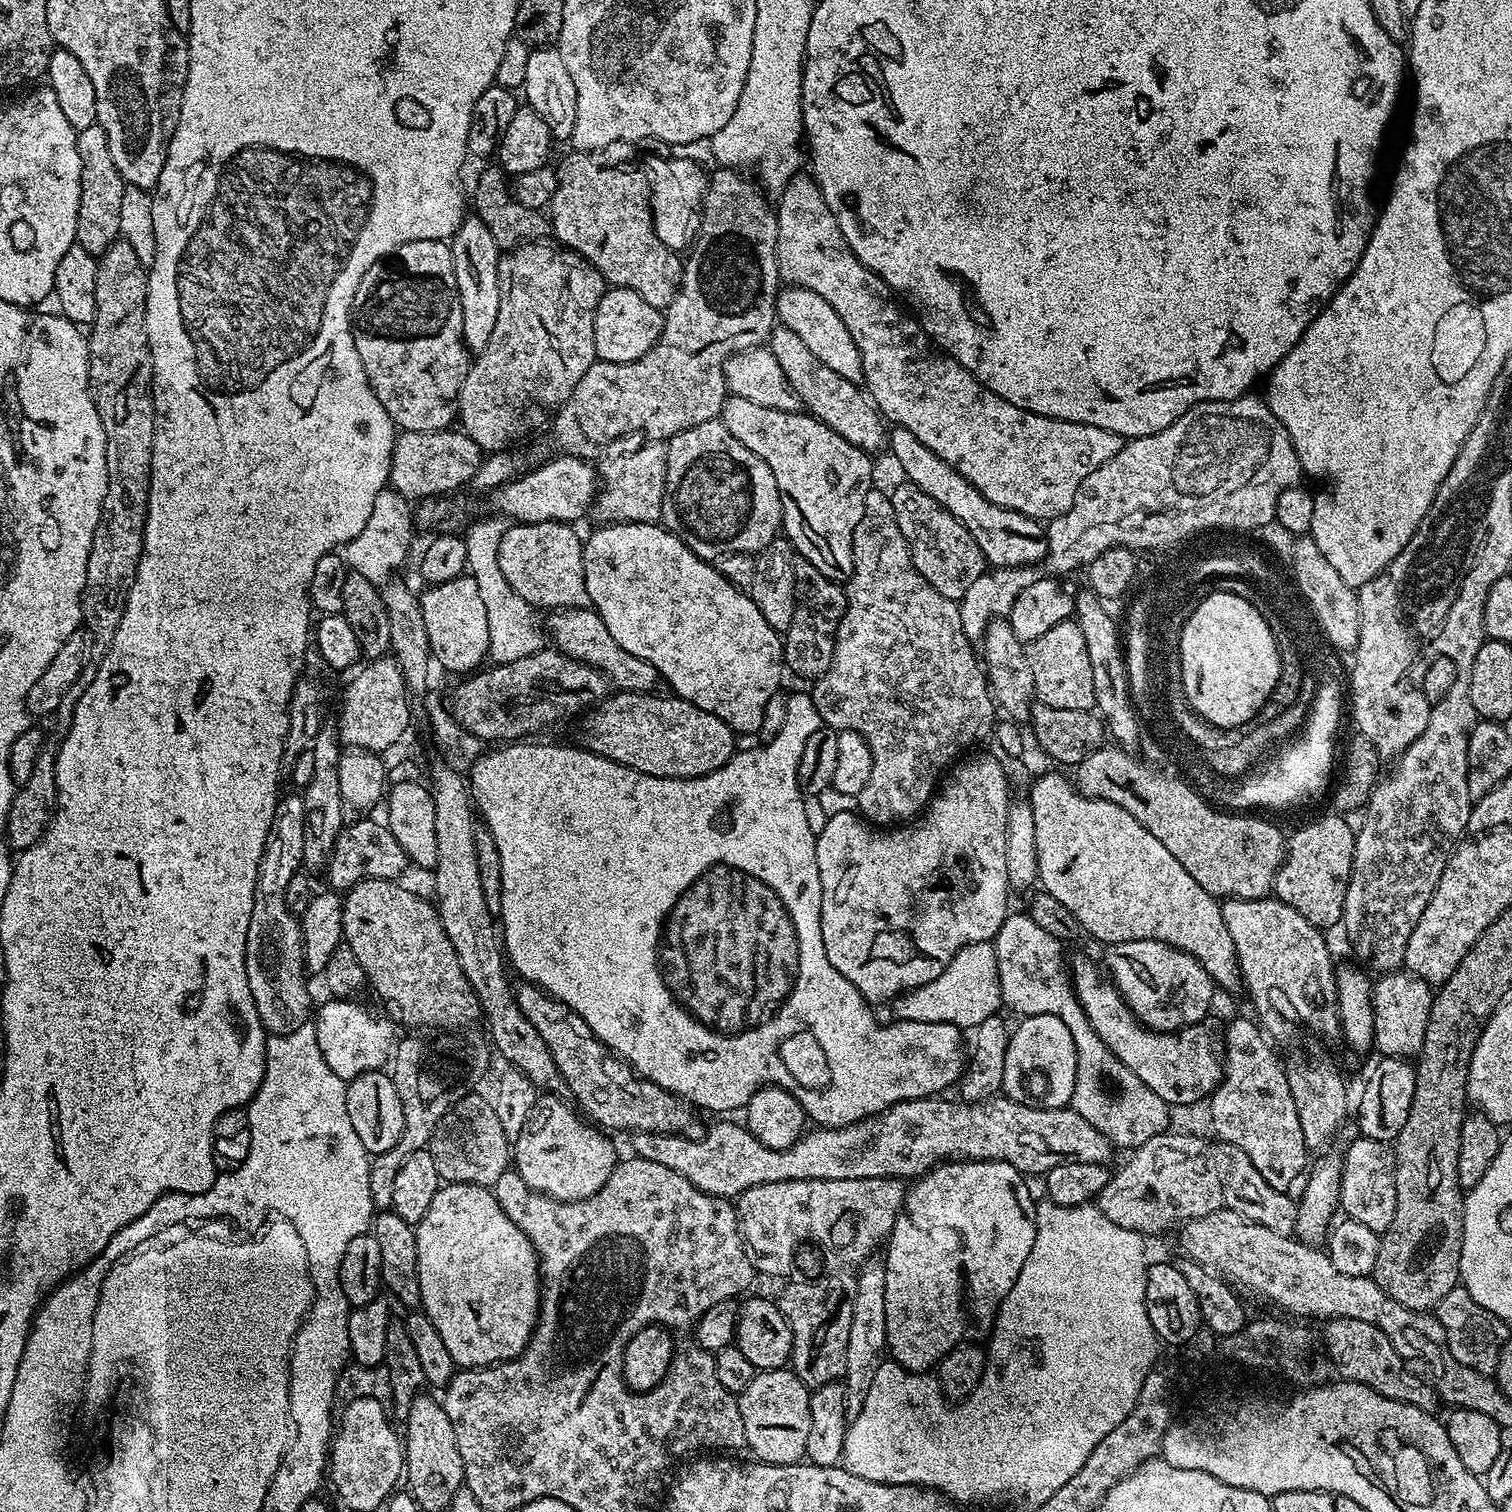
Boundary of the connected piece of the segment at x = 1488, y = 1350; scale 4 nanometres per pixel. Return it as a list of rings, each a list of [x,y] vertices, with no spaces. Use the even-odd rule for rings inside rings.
[[[1462,1286],[1454,1287],[1442,1302],[1434,1309],[1437,1322],[1446,1330],[1446,1344],[1450,1354],[1462,1362],[1462,1366],[1470,1366],[1470,1370],[1478,1370],[1478,1374],[1495,1377],[1498,1358],[1502,1346],[1510,1338],[1509,1325],[1503,1324],[1486,1306],[1478,1306],[1474,1298]]]

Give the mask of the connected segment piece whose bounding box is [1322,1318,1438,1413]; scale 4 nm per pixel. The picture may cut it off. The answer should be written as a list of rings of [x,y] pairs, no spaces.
[[[1338,1318],[1327,1321],[1323,1325],[1322,1343],[1332,1360],[1333,1369],[1343,1379],[1353,1380],[1362,1386],[1370,1386],[1378,1394],[1386,1398],[1394,1398],[1403,1404],[1418,1406],[1418,1410],[1435,1413],[1438,1397],[1423,1376],[1412,1371],[1408,1364],[1394,1350],[1390,1338],[1378,1326],[1370,1322],[1362,1322],[1358,1318]]]

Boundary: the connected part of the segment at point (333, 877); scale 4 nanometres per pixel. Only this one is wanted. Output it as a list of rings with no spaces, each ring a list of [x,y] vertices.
[[[356,818],[345,823],[341,828],[338,838],[332,847],[332,857],[328,860],[326,877],[333,889],[347,890],[353,888],[363,880],[391,880],[395,881],[396,876],[404,872],[404,867],[409,867],[410,861],[398,846],[398,838],[388,829],[387,823],[380,824],[376,818]]]

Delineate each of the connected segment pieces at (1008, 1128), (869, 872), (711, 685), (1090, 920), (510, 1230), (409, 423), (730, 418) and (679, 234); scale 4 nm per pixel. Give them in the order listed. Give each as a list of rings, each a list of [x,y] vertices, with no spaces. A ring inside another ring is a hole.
[[[997,1094],[983,1100],[977,1104],[966,1104],[957,1102],[955,1099],[944,1100],[948,1098],[925,1098],[923,1100],[903,1100],[901,1104],[896,1104],[892,1108],[888,1108],[879,1117],[880,1132],[876,1132],[872,1136],[872,1140],[868,1137],[868,1132],[864,1126],[849,1126],[846,1128],[822,1128],[819,1126],[813,1127],[811,1130],[805,1131],[804,1135],[799,1140],[794,1141],[786,1150],[770,1150],[770,1146],[762,1146],[762,1142],[758,1142],[758,1138],[754,1138],[754,1134],[748,1132],[747,1127],[743,1123],[735,1124],[732,1118],[724,1118],[721,1124],[716,1124],[705,1131],[702,1138],[691,1140],[685,1136],[675,1136],[674,1134],[654,1134],[653,1132],[637,1132],[631,1137],[632,1148],[637,1157],[641,1160],[649,1160],[650,1162],[658,1162],[658,1166],[666,1166],[669,1170],[674,1170],[678,1174],[682,1174],[682,1178],[686,1178],[694,1186],[698,1186],[698,1190],[702,1190],[711,1196],[723,1196],[725,1198],[735,1198],[741,1192],[752,1188],[755,1184],[765,1184],[766,1182],[782,1182],[783,1180],[857,1180],[858,1178],[878,1178],[879,1176],[891,1176],[893,1178],[919,1178],[925,1172],[929,1172],[931,1168],[937,1167],[941,1162],[959,1162],[961,1160],[997,1160],[998,1162],[1006,1162],[1010,1166],[1014,1166],[1019,1172],[1031,1174],[1031,1172],[1040,1172],[1046,1174],[1054,1166],[1059,1164],[1069,1164],[1070,1162],[1094,1162],[1095,1164],[1107,1165],[1108,1159],[1114,1153],[1114,1145],[1105,1138],[1104,1135],[1094,1126],[1090,1126],[1090,1122],[1086,1122],[1082,1118],[1082,1114],[1075,1112],[1071,1106],[1044,1109],[1035,1108],[1032,1105],[1026,1105],[1022,1102],[1014,1101],[1008,1096]]]
[[[976,756],[973,760],[961,759],[947,773],[948,781],[946,781],[946,776],[943,783],[939,785],[938,791],[928,801],[922,815],[915,822],[908,822],[889,830],[884,826],[873,826],[855,811],[852,811],[853,813],[836,812],[833,816],[831,813],[825,819],[822,830],[816,833],[818,878],[822,882],[822,906],[820,907],[822,946],[826,946],[826,958],[830,958],[830,966],[834,966],[834,970],[838,970],[842,978],[849,980],[869,1005],[883,1005],[895,996],[901,996],[903,992],[909,992],[912,988],[938,978],[938,974],[942,974],[942,970],[950,966],[950,958],[954,958],[954,954],[958,954],[962,946],[991,941],[998,934],[1004,919],[1010,914],[1010,907],[1008,908],[1010,889],[1006,878],[1006,826],[1008,825],[1010,795],[1008,796],[1008,776],[1004,773],[1003,766],[1000,765],[1001,757],[996,756]]]
[[[659,523],[654,524],[605,524],[597,527],[597,532],[592,532],[583,541],[584,545],[584,577],[586,578],[586,590],[590,594],[590,605],[600,615],[602,622],[606,622],[606,630],[614,637],[614,642],[634,654],[634,658],[642,658],[642,662],[650,662],[654,670],[658,670],[661,681],[669,684],[671,691],[681,696],[686,702],[714,714],[714,718],[722,718],[726,726],[730,726],[737,734],[751,732],[756,734],[762,726],[762,714],[765,713],[766,702],[770,701],[772,695],[781,691],[780,668],[785,667],[784,646],[781,633],[775,632],[762,618],[758,606],[754,606],[751,595],[743,588],[736,588],[727,578],[720,573],[715,563],[698,558],[689,548],[676,537],[674,532]]]
[[[1060,772],[1038,777],[1032,784],[1030,799],[1034,810],[1034,842],[1038,842],[1039,887],[1058,898],[1058,902],[1078,918],[1087,935],[1089,932],[1104,946],[1131,940],[1157,940],[1171,948],[1181,948],[1210,974],[1217,989],[1232,992],[1241,987],[1240,967],[1230,930],[1226,930],[1226,918],[1222,918],[1221,901],[1202,890],[1202,886],[1186,874],[1182,862],[1178,862],[1138,818],[1122,810],[1122,806],[1114,806],[1114,802],[1083,796],[1075,783]]]
[[[445,1183],[434,1194],[430,1210],[415,1225],[418,1242],[418,1286],[422,1311],[442,1334],[450,1358],[461,1369],[486,1368],[522,1354],[540,1314],[540,1262],[536,1247],[506,1218],[491,1187]]]
[[[449,241],[406,242],[374,266],[370,266],[370,270],[366,270],[362,282],[358,282],[358,290],[352,299],[352,333],[354,334],[354,346],[358,346],[358,358],[362,358],[362,366],[366,370],[366,378],[370,382],[378,402],[382,402],[386,414],[390,414],[397,429],[405,432],[443,432],[451,429],[457,423],[460,410],[460,391],[470,367],[470,353],[462,338],[462,302],[454,278],[454,258],[452,257],[452,245]]]
[[[729,395],[719,419],[746,450],[770,466],[770,474],[778,482],[784,511],[782,532],[788,543],[803,559],[818,566],[826,578],[847,581],[854,566],[854,530],[862,522],[866,494],[874,486],[873,457],[803,410],[770,410]]]
[[[652,156],[648,160],[646,175],[652,201],[652,225],[658,238],[671,252],[687,253],[700,230],[700,211],[704,209],[709,173],[704,173],[702,165],[695,164],[684,156],[677,160],[663,160],[660,156]]]

